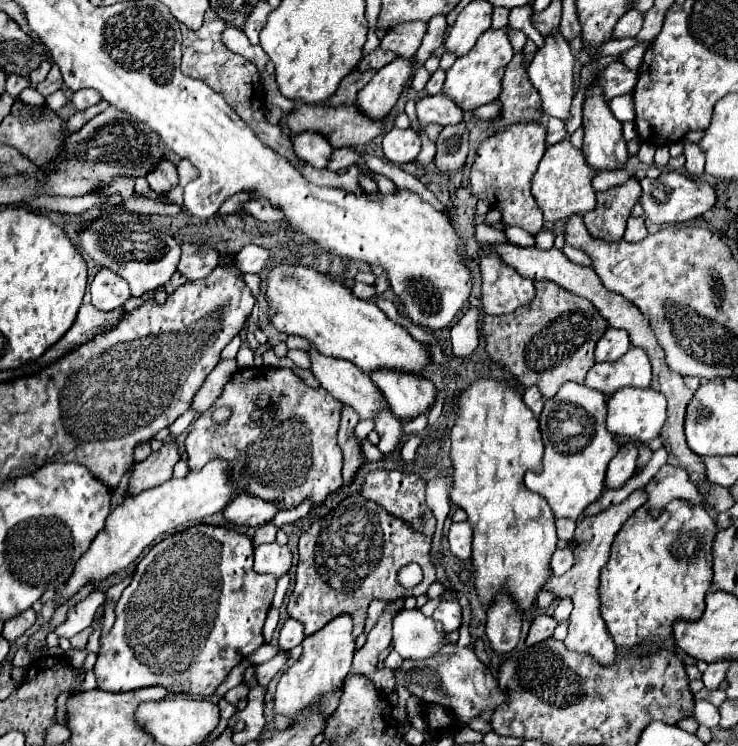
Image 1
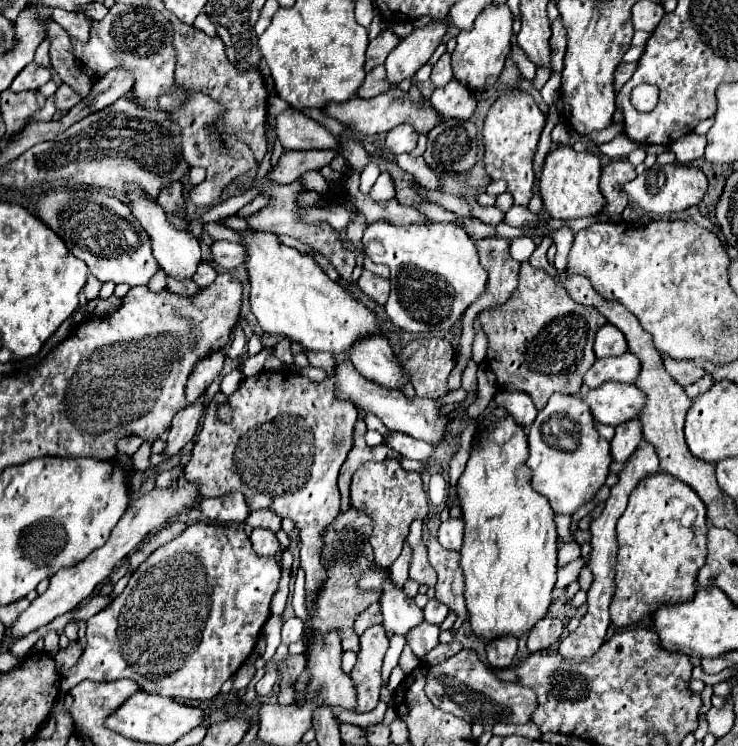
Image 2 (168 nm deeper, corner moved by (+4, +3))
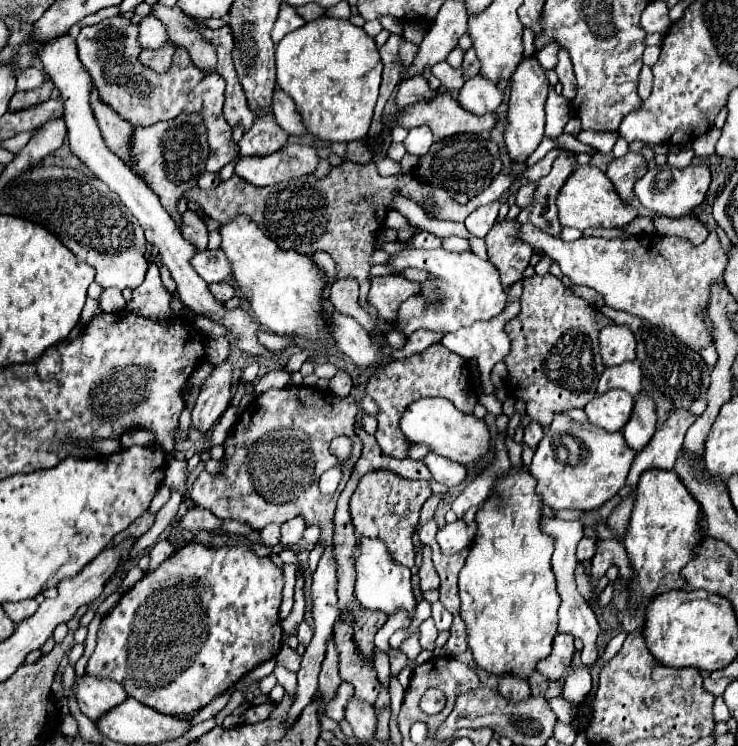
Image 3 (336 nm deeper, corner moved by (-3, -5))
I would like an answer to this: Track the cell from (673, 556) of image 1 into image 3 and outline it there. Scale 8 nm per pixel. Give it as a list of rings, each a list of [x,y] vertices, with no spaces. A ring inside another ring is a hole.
[[[650,469],[640,477],[634,513],[624,541],[630,567],[634,569],[630,579],[630,611],[636,611],[644,601],[656,595],[686,587],[686,579],[680,571],[694,559],[694,547],[702,541],[702,519],[700,503],[690,495],[676,473]]]

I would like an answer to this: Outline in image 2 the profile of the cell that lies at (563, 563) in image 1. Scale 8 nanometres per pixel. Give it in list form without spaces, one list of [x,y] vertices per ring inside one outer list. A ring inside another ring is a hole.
[[[577,541],[561,543],[561,545],[559,545],[559,551],[557,551],[557,563],[559,563],[559,567],[561,567],[561,565],[577,559],[579,555],[581,555],[581,547],[579,547]]]

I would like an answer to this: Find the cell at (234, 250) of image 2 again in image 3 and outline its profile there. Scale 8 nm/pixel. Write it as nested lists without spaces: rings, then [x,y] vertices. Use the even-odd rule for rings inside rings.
[[[222,249],[196,253],[196,255],[192,257],[192,265],[194,265],[196,273],[198,273],[204,281],[208,281],[208,283],[226,281],[226,279],[232,275],[230,261],[226,261],[226,255],[222,253]]]

